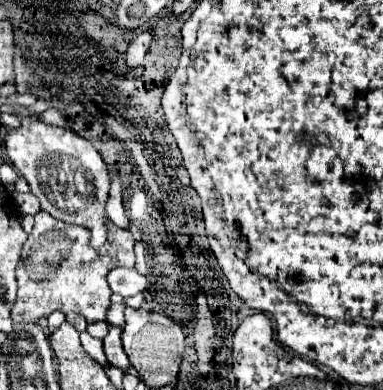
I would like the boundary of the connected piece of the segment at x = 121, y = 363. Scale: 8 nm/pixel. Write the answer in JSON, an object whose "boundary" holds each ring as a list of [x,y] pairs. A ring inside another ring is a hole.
{"boundary":[[[109,327],[109,333],[103,337],[103,351],[111,365],[127,371],[131,365],[127,363],[127,355],[123,351],[123,345],[119,343],[119,335],[121,335],[121,327]]]}

